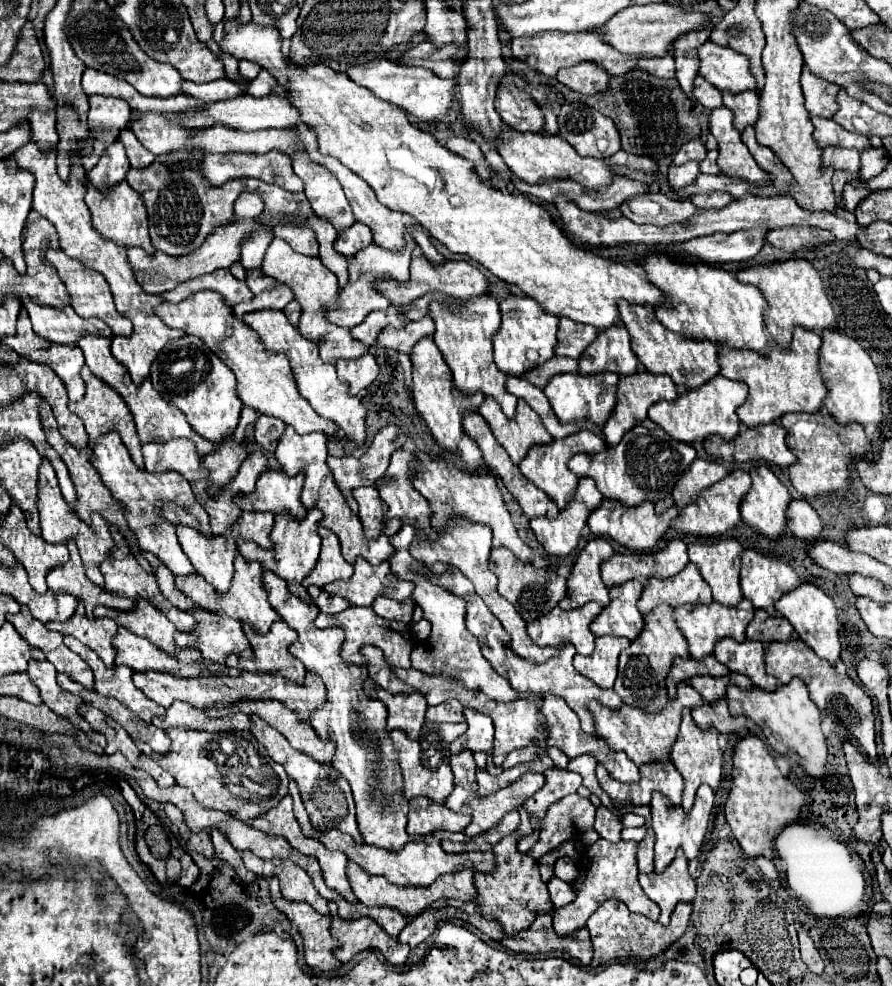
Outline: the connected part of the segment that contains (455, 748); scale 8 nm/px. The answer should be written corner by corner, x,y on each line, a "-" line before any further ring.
469,708
464,709
464,716
468,725
467,731
450,745
450,753
460,753
464,749
490,753
494,742
492,719
481,712

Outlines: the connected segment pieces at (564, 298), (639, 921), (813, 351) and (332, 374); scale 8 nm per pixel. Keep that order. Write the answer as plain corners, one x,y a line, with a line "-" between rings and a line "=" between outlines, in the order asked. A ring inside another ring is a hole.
234,17
224,23
224,37
220,41
220,49
236,57
238,61
246,59
270,71
270,75
274,75
276,81
286,89
290,105
300,111
304,125
308,125
308,129
316,133
320,153
340,159
350,171
360,175
374,189
380,203
384,203
392,211
412,215
430,233
430,237
444,243
452,253
468,255
472,261
480,263
502,281
520,287
520,291
532,297
546,313
552,313
556,317
566,315
572,321
594,325
596,329
608,329
612,325
622,325
618,321
620,313
616,309
616,301
626,299
630,303
654,307
664,299
662,291
656,285
634,273
630,267
612,259
604,259
572,243
572,239
564,235
552,215
538,203
532,203
524,195
514,195
484,185
472,161
456,157
430,133
424,133
414,127
400,107
378,99
372,91
350,81
346,73
332,71
322,63
296,65
292,61
284,61
284,55
280,51
282,37
276,27
262,27
254,21
240,23
238,17
=
612,897
608,901
604,901
588,919
588,931
592,937
592,945
594,945
594,959
592,959
592,967
600,967
612,961
648,961
650,957
654,957
660,951
666,951
674,941
680,939
680,935
686,931
688,927
688,919
690,919
690,911
692,905
690,903
678,903
670,925
664,927
658,921
650,921
644,915
636,915
632,913
624,901
=
796,327
790,349
782,349
780,345
770,345
768,351
762,355
752,349
732,349
728,345
718,347
720,373
728,379
744,381
750,389
744,405
738,407
738,417
746,427
772,423
784,413
794,413
794,411
816,413
822,407
828,389
824,387
818,371
820,343
822,343
820,335
=
258,309
258,311
246,313
244,321
262,337
262,341
268,349
282,351
288,355
292,373
294,373
296,383
298,383
298,391
302,393
302,397
306,401
310,401
312,409
320,417
334,421
346,433
348,439
352,439
358,447
362,447
366,443
366,409
358,397
348,395
348,389
340,383
334,365
324,363
320,359
318,345
304,339
300,335
300,331
288,321
288,317
284,315
282,309

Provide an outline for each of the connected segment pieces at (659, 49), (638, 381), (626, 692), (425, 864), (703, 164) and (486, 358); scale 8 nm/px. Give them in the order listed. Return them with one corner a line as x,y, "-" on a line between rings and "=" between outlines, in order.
652,3
652,5
642,5
642,7
626,7
618,11
612,17
612,21
592,31
602,35
602,39
620,53
634,55
634,57
662,57
670,53
670,47
678,35
684,35
692,29
702,29
706,25
704,17
706,15
700,11
694,13
682,7
672,7
668,3
=
638,371
634,375
620,377
618,391
616,391
616,407
614,407
612,415
608,417
608,421
604,423
604,429
602,429
604,435
606,435
606,443
608,445
618,445
618,441
622,439
622,435
628,429
632,429
638,421
646,419
646,413
648,413
650,405
654,405
660,399
674,401
676,397
678,397
676,385
674,385
674,381
670,381
668,375
652,375
648,371
=
656,605
652,613
644,615
644,627
640,635
630,643
628,649
620,653
620,665
618,665
618,679
614,683
614,691
622,697
624,703
636,705
640,709
646,709
650,713
660,711
668,703
666,685
664,679
668,675
668,667
676,657
688,659
688,643
684,641
684,635
680,633
670,605
=
290,779
290,795
294,799
294,815
302,827
302,833
306,837
314,837
318,841
322,841
328,849
334,849
334,851
342,851
346,853
346,857
354,863
358,863
366,873
372,873
372,875
382,875
386,877
388,881
392,883
400,883
400,885
432,885
432,881
436,881
440,875
444,873
450,873
450,871
456,871
456,869
462,869
462,867
470,867
474,871
492,871
494,869
494,853
492,851
468,851
468,853
456,853
456,855
450,855
450,853
444,853
444,849
440,847
440,841
434,837
434,835
426,835
418,841
408,841
400,851
388,851
388,849
380,849
380,847
374,847
374,845
366,845
366,843
356,843
352,837
348,837
346,833
340,833
338,829
330,829
330,831
318,831
312,827
310,823
310,817
302,805
302,799
300,799
300,793
298,793
298,785
=
708,151
706,159
700,161
700,173
710,173
710,175
718,175
720,169
716,165
716,157
718,157
718,151
=
488,293
468,299
468,305
432,301
428,307
428,315
432,317
432,321
436,325
434,341
436,341
438,349
442,351
448,367
452,369
456,387
464,393
482,391
484,395
492,395
502,405
502,411
508,417
514,417
518,397
506,389
508,375
502,373
500,369
496,369
496,363
492,357
492,335
500,327
498,301

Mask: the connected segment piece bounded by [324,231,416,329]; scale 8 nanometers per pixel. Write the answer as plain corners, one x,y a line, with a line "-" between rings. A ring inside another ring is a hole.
406,231
406,241
408,241
408,247
402,251
402,253
392,253
392,251
386,251
378,245
368,245
366,249
358,251
350,263
348,263
348,283
338,291
338,303
336,305
326,305
324,307
324,315
328,317
330,323
338,325
338,327
348,327
352,329
354,325
358,325
360,321
364,321
372,311
378,311
378,309
386,309
390,305
390,301
386,297
382,297
374,287
372,283
382,277
382,275
390,275
394,277
396,281
404,283
408,279
408,267
410,267
410,251
414,249
414,239
410,235
410,231

